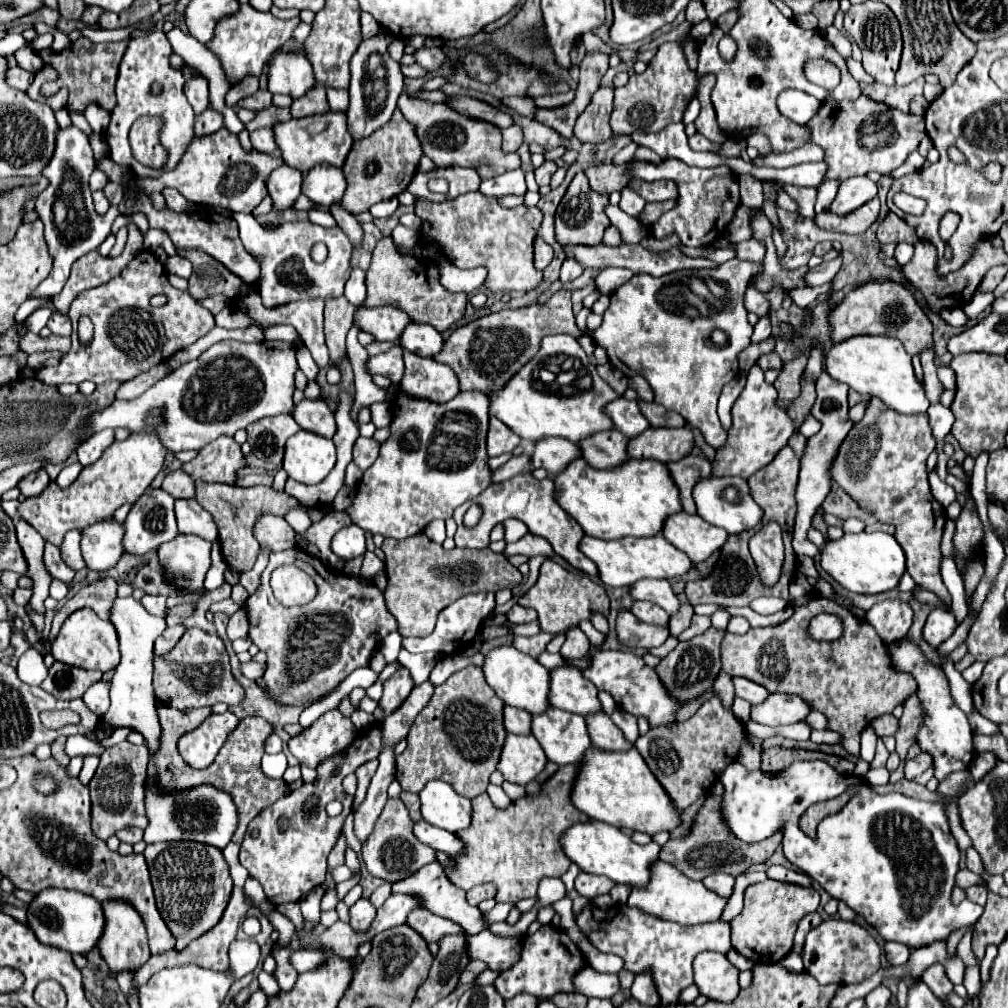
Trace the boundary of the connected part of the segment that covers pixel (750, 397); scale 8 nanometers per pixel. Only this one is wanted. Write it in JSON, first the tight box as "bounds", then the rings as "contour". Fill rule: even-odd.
{"bounds":[713,364,795,480],"contour":[[[753,364],[747,376],[747,384],[733,404],[733,428],[729,430],[727,444],[717,450],[713,462],[715,476],[741,476],[747,480],[759,468],[769,464],[773,456],[787,444],[795,428],[785,410],[781,406],[775,406],[775,398],[777,390],[763,380],[763,370],[759,368],[759,364]]]}

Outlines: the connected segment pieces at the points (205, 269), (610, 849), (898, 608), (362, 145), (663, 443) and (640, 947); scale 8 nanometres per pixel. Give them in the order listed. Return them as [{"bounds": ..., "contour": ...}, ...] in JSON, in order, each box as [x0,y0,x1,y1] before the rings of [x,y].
[{"bounds":[179,250,243,298],"contour":[[[179,250],[181,256],[189,258],[193,264],[193,274],[189,278],[189,294],[195,298],[207,298],[213,294],[225,294],[227,298],[237,296],[237,288],[241,288],[243,280],[233,276],[221,262],[213,260],[205,252]]]},{"bounds":[561,822,659,888],"contour":[[[585,822],[585,824],[573,824],[565,830],[561,838],[561,846],[565,854],[583,870],[591,874],[601,874],[611,878],[615,884],[627,884],[629,888],[645,888],[649,884],[651,868],[659,860],[659,846],[655,842],[641,846],[635,844],[627,834],[623,834],[619,828],[603,822]]]},{"bounds":[865,600,913,644],"contour":[[[885,600],[867,610],[865,620],[875,626],[877,634],[883,642],[891,644],[895,638],[903,638],[913,622],[913,610],[907,602],[901,600]]]},{"bounds":[339,110,423,214],"contour":[[[395,110],[393,118],[385,126],[375,130],[369,138],[357,140],[353,144],[343,164],[343,172],[347,178],[347,190],[339,204],[349,214],[361,214],[369,210],[369,204],[395,198],[397,194],[407,190],[409,180],[413,178],[421,156],[423,156],[423,150],[413,132],[413,126],[403,118],[401,110]]]},{"bounds":[629,428,693,462],"contour":[[[647,428],[641,436],[629,440],[629,458],[653,458],[659,462],[677,462],[691,454],[693,432],[685,428]]]},{"bounds":[577,904,731,1004],"contour":[[[589,904],[577,918],[579,928],[587,934],[593,946],[607,954],[617,954],[625,960],[625,968],[639,974],[643,968],[653,970],[655,986],[661,996],[661,1002],[677,1004],[681,992],[693,984],[693,960],[703,950],[729,952],[731,946],[731,924],[725,920],[715,920],[709,924],[697,926],[679,926],[655,916],[649,916],[637,908],[629,906],[611,906],[601,912],[593,904]]]}]

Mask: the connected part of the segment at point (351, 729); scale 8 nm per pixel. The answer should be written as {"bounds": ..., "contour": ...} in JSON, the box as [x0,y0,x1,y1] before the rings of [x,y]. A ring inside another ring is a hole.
{"bounds":[287,710,357,768],"contour":[[[329,710],[317,718],[305,732],[293,736],[287,744],[301,766],[317,768],[323,760],[343,752],[357,736],[357,728],[339,710]]]}

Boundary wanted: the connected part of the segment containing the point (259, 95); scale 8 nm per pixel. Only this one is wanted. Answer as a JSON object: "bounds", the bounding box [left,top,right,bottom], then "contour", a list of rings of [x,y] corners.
{"bounds":[239,90,271,110],"contour":[[[257,90],[253,96],[239,100],[239,106],[241,108],[249,108],[249,110],[263,110],[263,108],[271,106],[271,94]]]}

